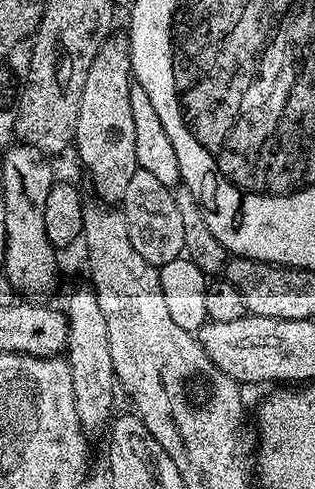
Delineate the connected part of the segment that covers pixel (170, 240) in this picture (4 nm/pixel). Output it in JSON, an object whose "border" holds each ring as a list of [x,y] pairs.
{"border":[[[138,170],[132,180],[128,180],[128,188],[120,203],[120,212],[128,224],[128,240],[132,240],[132,248],[144,256],[150,266],[160,268],[172,260],[183,257],[184,224],[180,220],[180,208],[176,208],[174,191],[169,186],[160,184],[152,172]]]}

